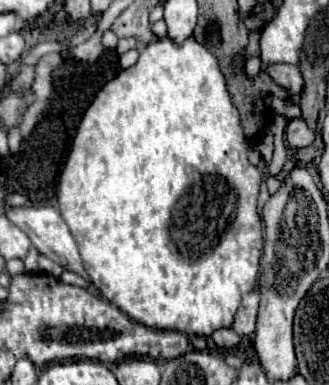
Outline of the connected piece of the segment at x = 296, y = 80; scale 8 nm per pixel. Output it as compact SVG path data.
M262 63L262 71L270 75L270 79L274 83L278 83L280 87L284 87L288 93L298 95L302 91L302 75L298 71L296 65L284 65L284 63L274 63L274 65L264 65Z

